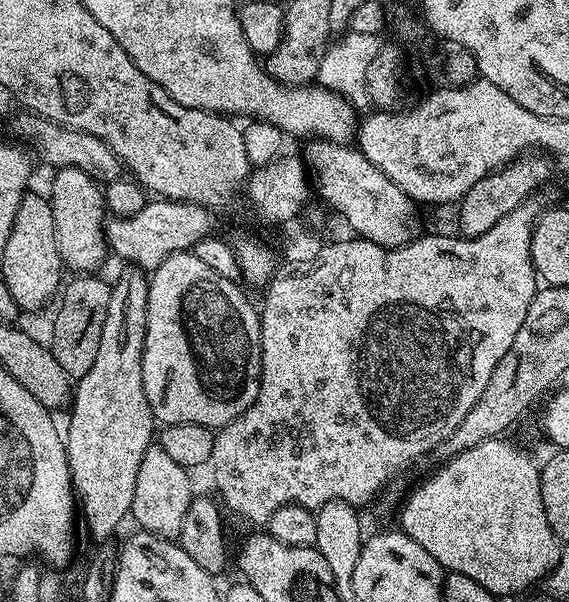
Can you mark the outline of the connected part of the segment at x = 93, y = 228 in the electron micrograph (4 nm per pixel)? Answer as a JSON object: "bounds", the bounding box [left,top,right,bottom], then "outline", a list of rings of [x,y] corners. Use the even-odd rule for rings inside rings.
{"bounds":[49,168,109,274],"outline":[[[60,168],[51,180],[49,199],[53,210],[53,222],[57,226],[58,250],[64,269],[75,274],[95,274],[109,257],[107,233],[105,231],[105,205],[103,188],[94,176],[85,170]]]}

